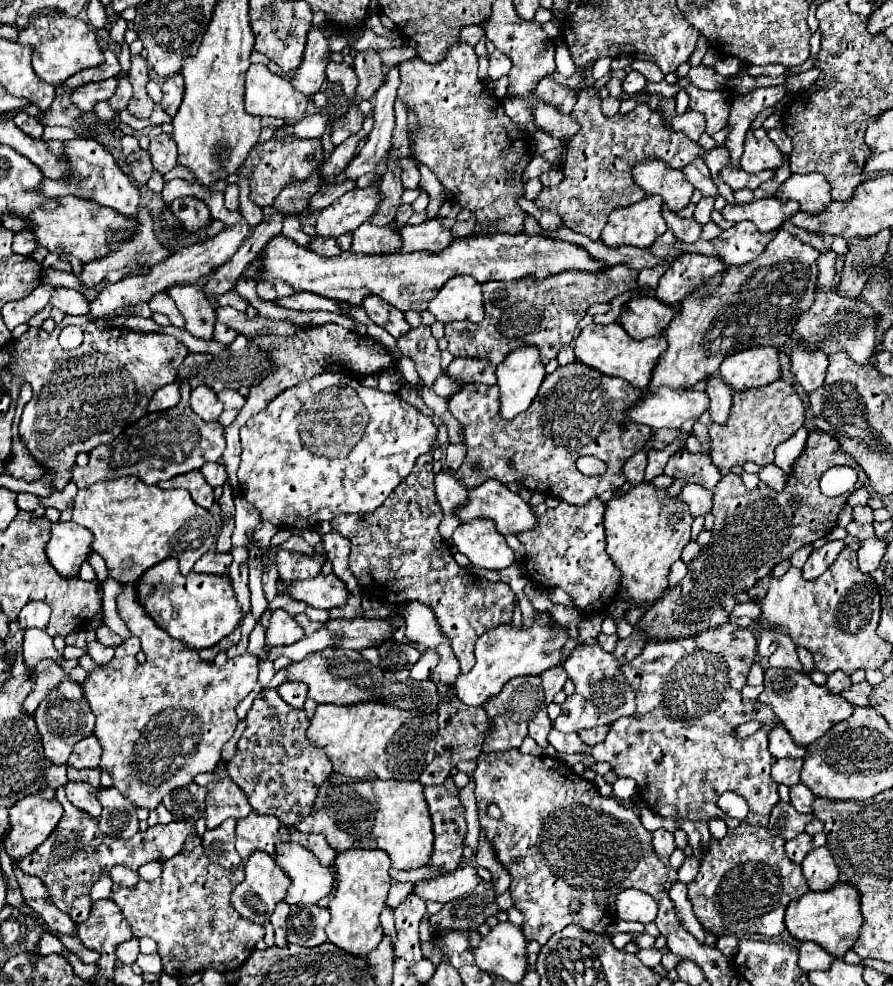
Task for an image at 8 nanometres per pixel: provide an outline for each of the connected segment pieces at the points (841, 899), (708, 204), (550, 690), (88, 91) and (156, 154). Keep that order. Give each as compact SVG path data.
M838 882L828 892L808 892L800 896L798 902L792 902L784 916L786 930L798 938L800 942L816 942L826 952L830 952L836 958L842 958L846 950L852 948L860 934L862 926L862 912L860 912L860 898L856 898L856 892L852 892L852 886L844 886Z
M702 198L702 200L698 202L692 218L696 218L696 222L700 222L700 224L704 226L706 222L711 221L710 215L712 214L712 210L714 210L714 200L712 200L712 198Z
M554 666L554 668L548 668L546 672L542 672L542 674L540 674L540 678L542 678L544 690L546 690L546 702L548 702L548 704L552 702L554 694L556 694L558 690L562 690L564 682L568 680L568 676L566 676L566 670L564 670L562 666Z
M110 78L110 80L104 80L104 82L92 82L92 84L86 84L82 88L78 88L74 94L72 94L72 102L84 110L84 112L90 112L98 102L102 100L110 100L116 92L116 86L118 86L118 80L116 78Z
M162 132L156 138L152 138L148 152L152 158L154 170L158 170L160 174L166 174L176 166L176 144L168 134Z

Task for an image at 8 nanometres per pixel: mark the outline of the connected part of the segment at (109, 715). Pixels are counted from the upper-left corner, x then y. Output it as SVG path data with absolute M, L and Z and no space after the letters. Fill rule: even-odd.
M128 584L118 596L116 606L120 612L120 618L126 622L128 630L134 636L142 636L142 648L146 654L146 662L138 664L136 658L114 658L108 664L100 666L96 672L88 674L88 682L84 686L84 698L88 700L94 716L96 716L96 728L94 736L98 738L102 746L102 758L100 758L100 770L108 772L114 780L114 786L136 806L146 810L156 810L156 806L162 802L162 798L194 780L200 772L212 772L216 764L220 762L220 750L222 746L232 738L238 718L236 718L236 706L254 690L258 680L258 662L262 658L276 660L278 656L288 656L290 660L302 660L306 654L332 648L334 642L328 638L328 630L324 626L314 632L312 636L304 636L296 646L286 646L284 650L268 650L264 648L264 654L260 658L252 654L242 654L232 660L228 660L222 668L218 668L212 662L204 662L198 656L198 650L188 648L184 642L174 640L168 632L164 632L144 610L144 606L138 600L136 584Z

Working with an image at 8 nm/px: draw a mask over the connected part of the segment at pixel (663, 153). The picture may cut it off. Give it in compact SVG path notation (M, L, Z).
M596 88L584 90L578 96L572 116L576 122L580 122L580 134L568 140L570 150L562 164L564 180L554 188L544 188L534 200L540 210L558 212L568 228L586 234L592 240L600 238L612 210L636 204L646 196L630 174L636 164L644 162L644 158L660 158L668 162L668 166L682 170L706 154L706 150L698 142L692 142L686 134L668 130L662 116L650 110L646 104L638 104L626 116L616 114L612 118L604 118L600 102L602 100Z

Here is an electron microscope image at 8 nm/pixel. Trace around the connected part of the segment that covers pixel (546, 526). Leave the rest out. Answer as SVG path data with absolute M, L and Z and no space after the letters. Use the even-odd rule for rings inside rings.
M592 498L586 506L574 506L574 504L568 504L562 500L558 504L558 508L548 508L544 512L544 516L540 516L536 520L536 528L530 530L524 538L522 538L522 534L518 534L518 540L526 548L526 572L528 572L530 580L544 588L562 588L564 592L568 592L572 596L574 606L588 614L606 610L610 606L610 602L614 600L620 580L622 580L618 566L606 554L606 536L604 536L604 526L602 526L604 510L606 510L606 506L598 498ZM580 528L588 528L588 542Z

